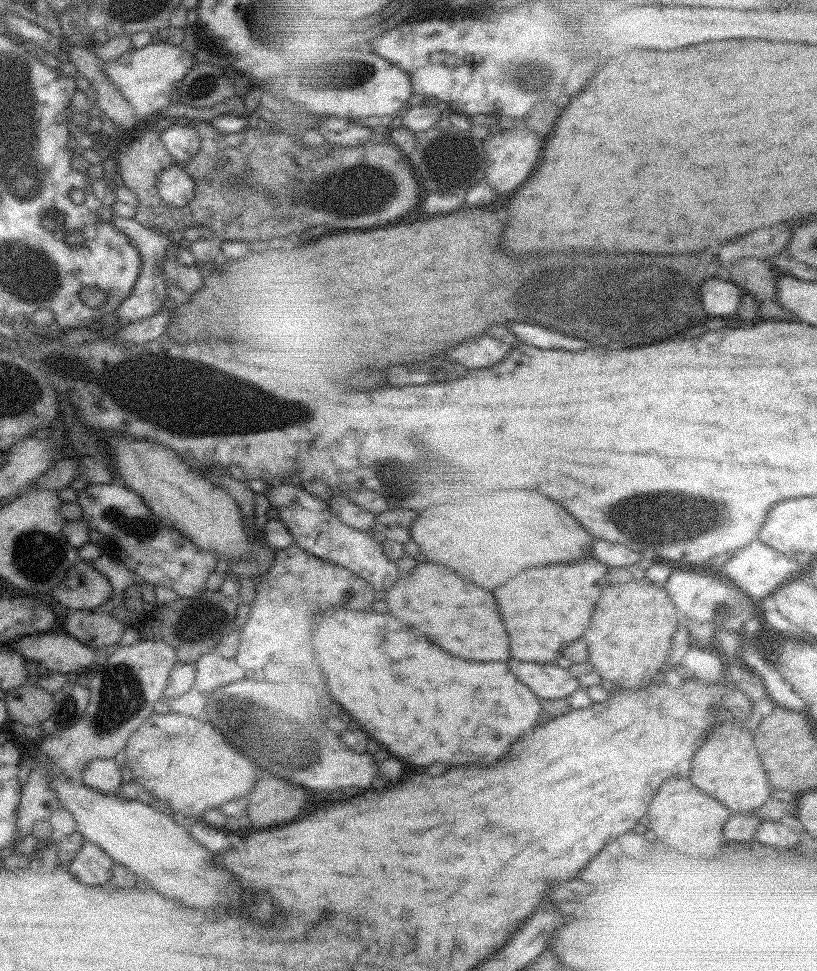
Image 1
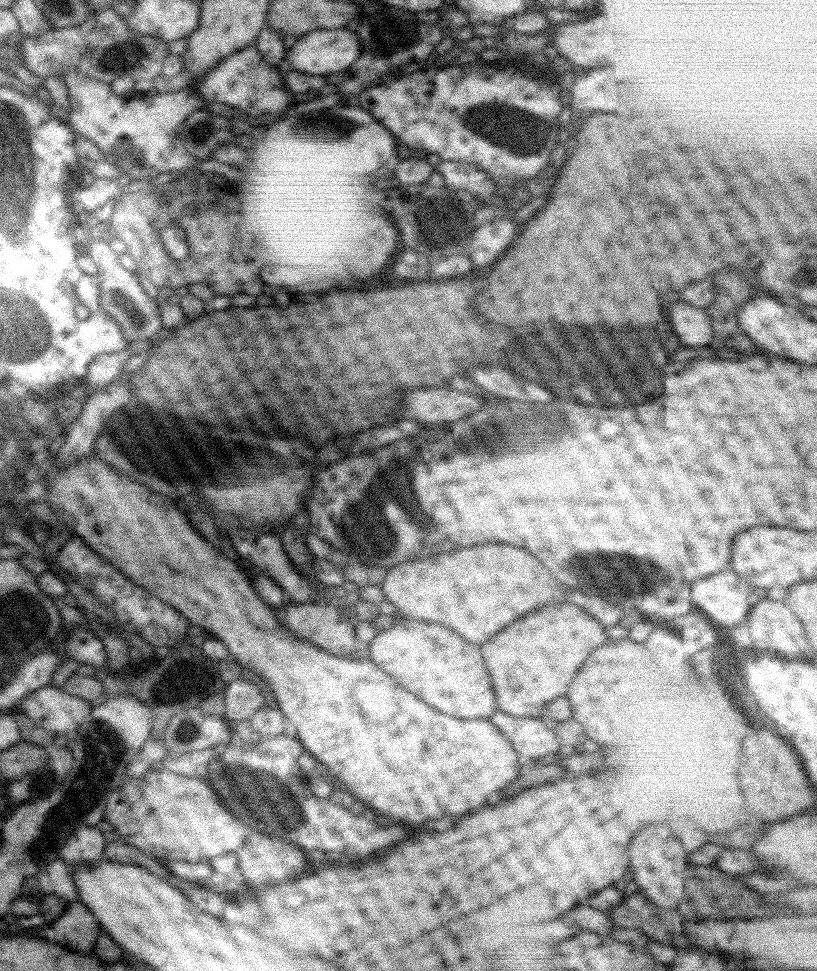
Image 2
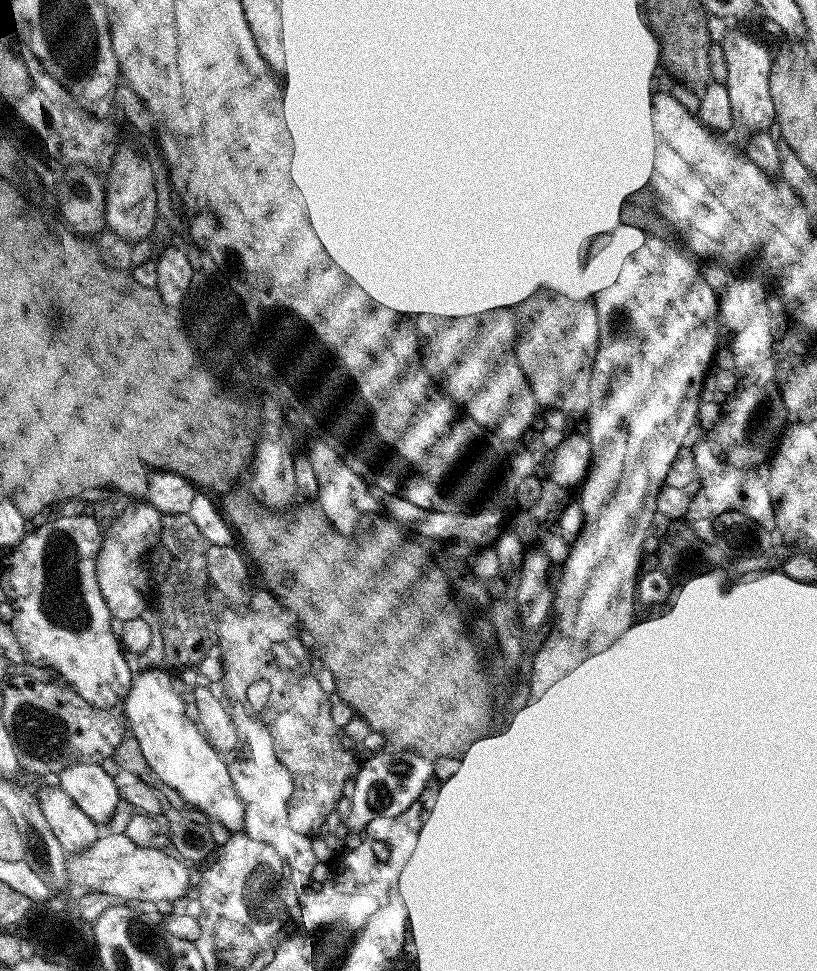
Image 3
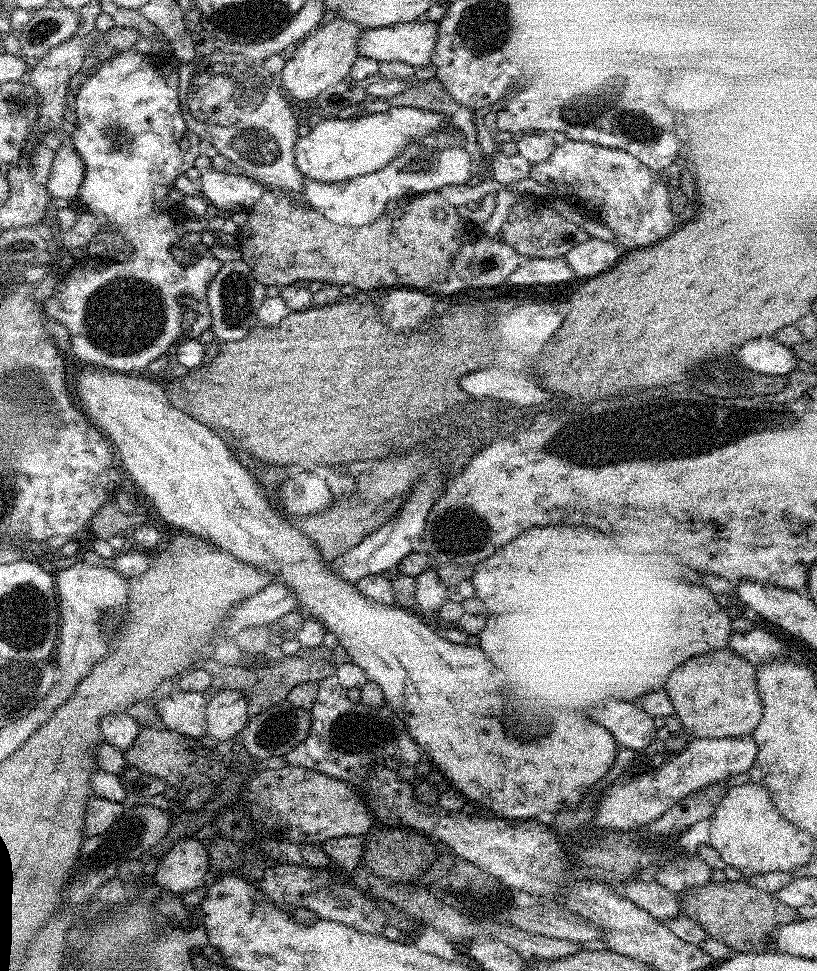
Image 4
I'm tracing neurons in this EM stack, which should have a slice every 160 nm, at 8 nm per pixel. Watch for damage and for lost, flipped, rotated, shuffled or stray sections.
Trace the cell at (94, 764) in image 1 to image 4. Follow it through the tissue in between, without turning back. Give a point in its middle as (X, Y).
(183, 870)

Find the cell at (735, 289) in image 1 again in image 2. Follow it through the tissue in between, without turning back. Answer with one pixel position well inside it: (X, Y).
(691, 324)

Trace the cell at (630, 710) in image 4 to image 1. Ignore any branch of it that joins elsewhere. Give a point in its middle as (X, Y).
(547, 681)

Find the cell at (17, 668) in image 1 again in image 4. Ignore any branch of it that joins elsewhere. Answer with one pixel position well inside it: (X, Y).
(121, 730)

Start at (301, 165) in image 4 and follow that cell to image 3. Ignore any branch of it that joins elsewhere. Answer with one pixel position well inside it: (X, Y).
(180, 755)

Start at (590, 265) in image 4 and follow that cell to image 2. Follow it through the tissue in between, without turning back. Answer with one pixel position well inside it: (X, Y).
(487, 245)

